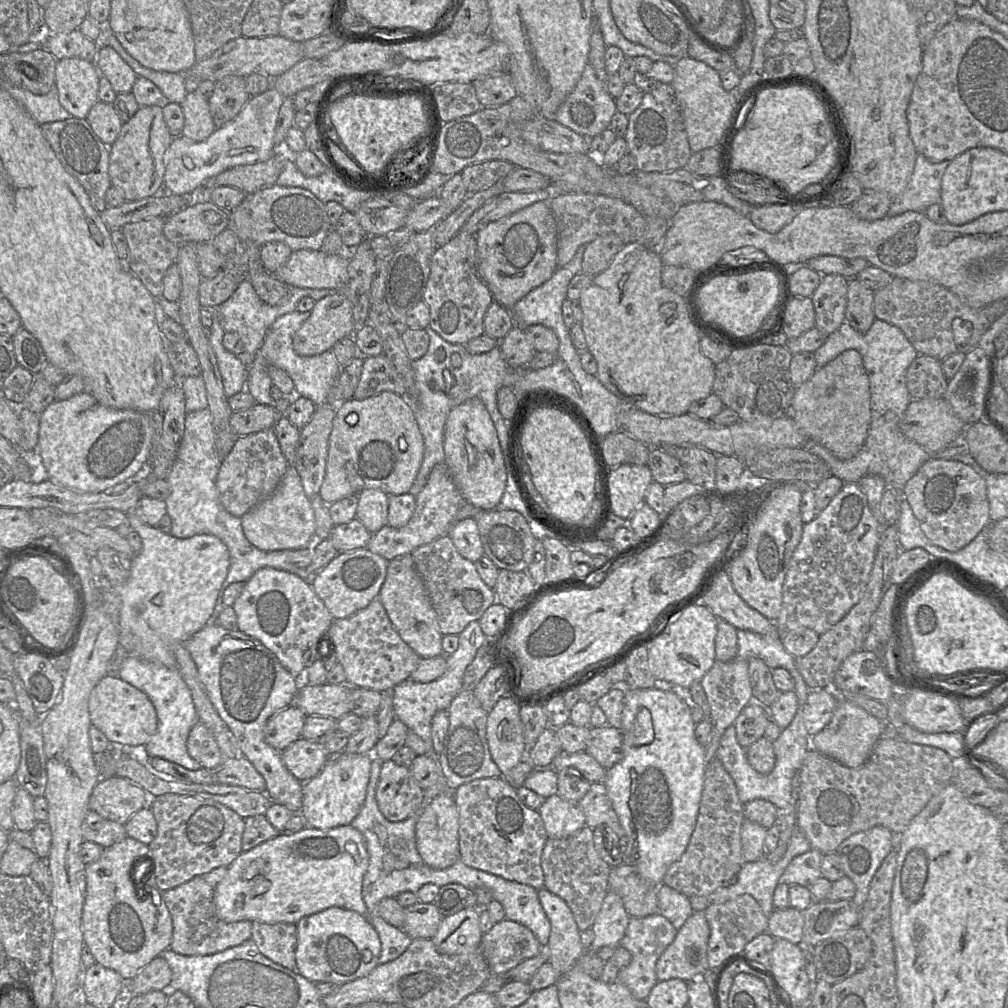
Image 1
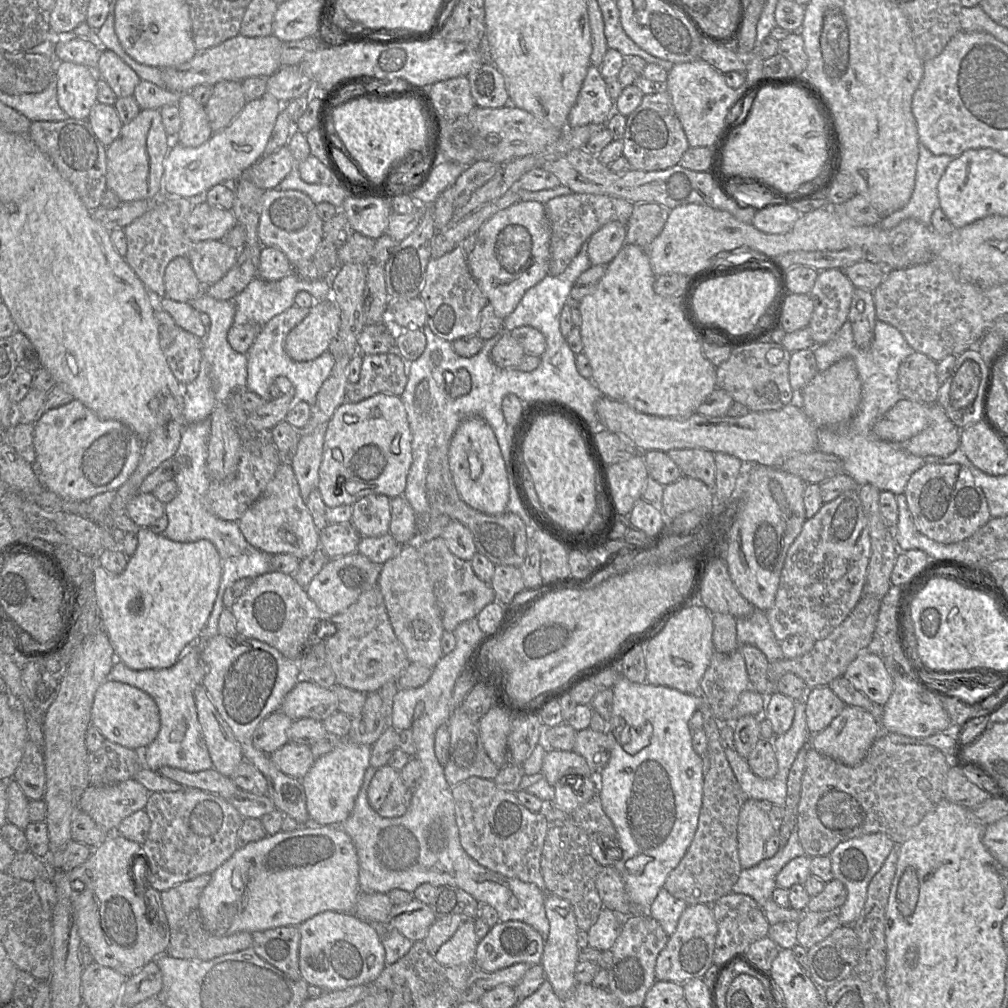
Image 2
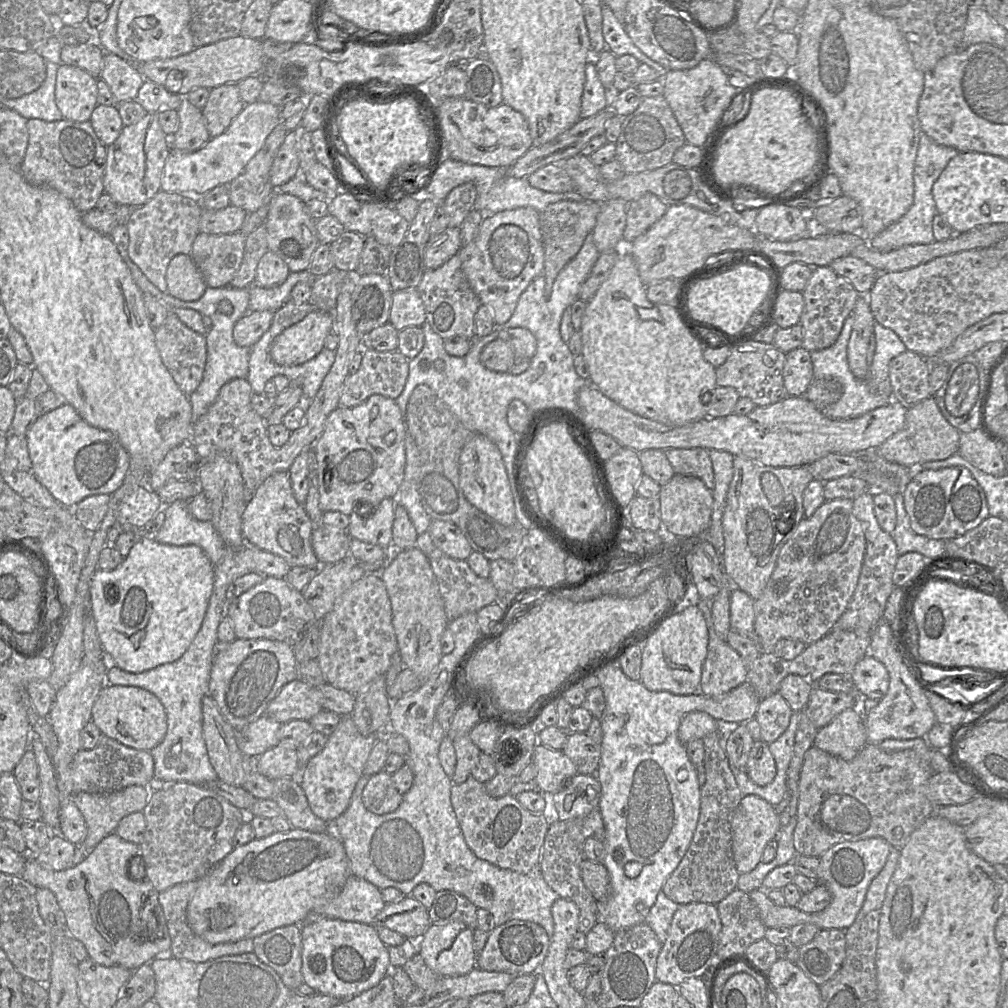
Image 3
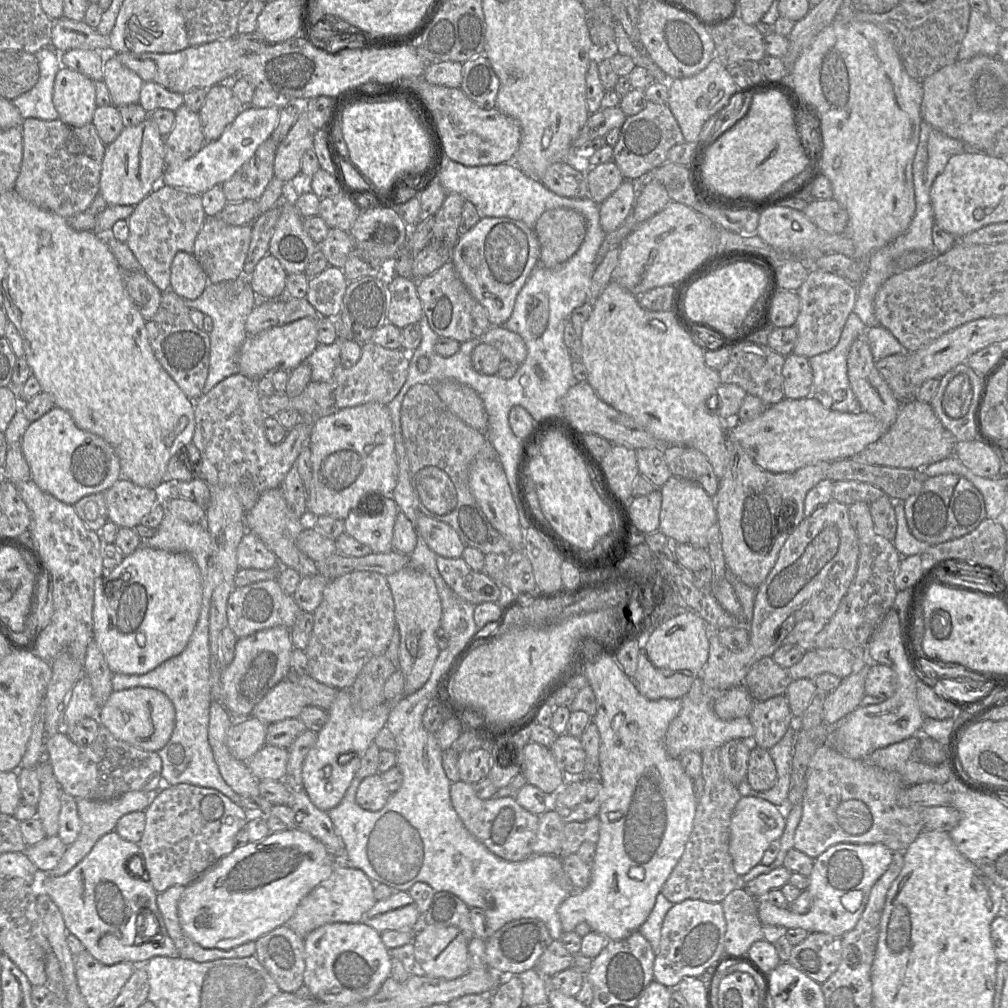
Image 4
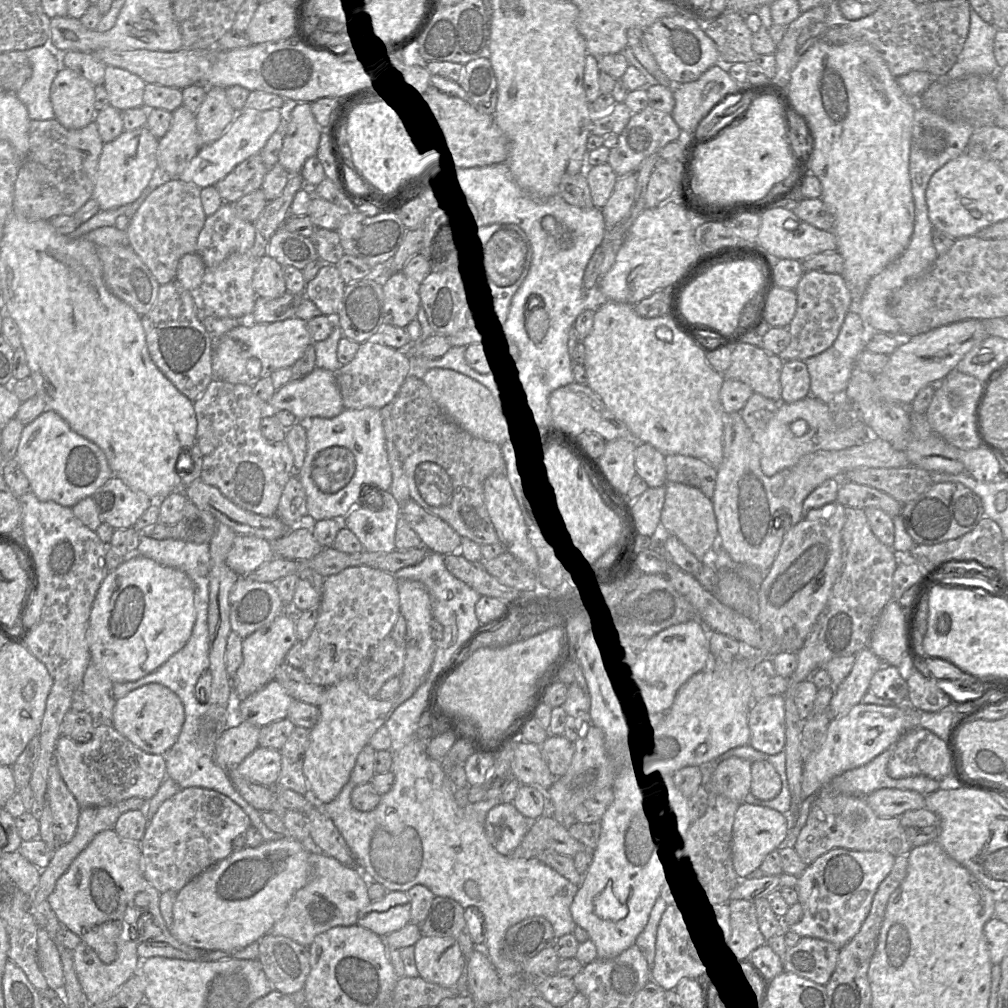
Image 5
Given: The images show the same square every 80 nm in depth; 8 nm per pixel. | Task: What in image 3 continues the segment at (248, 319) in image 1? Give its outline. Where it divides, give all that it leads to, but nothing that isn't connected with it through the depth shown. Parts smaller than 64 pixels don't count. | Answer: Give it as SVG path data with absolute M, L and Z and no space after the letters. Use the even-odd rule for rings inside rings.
M303 270L299 272L290 272L286 281L277 287L264 288L256 284L252 284L248 288L248 311L276 311L290 299L290 293L297 283L305 282L312 286L316 277L317 276L314 276L308 270Z

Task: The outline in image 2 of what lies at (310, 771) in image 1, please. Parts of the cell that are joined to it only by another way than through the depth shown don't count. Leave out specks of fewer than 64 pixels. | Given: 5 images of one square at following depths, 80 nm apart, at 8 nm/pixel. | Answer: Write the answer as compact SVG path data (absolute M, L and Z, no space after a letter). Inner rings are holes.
M287 742L269 756L281 772L295 779L302 779L316 759L309 745L294 742Z

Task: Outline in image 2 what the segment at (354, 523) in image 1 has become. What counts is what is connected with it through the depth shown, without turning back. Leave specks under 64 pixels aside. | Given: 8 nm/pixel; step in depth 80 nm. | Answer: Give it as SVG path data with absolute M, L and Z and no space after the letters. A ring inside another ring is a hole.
M351 521L328 524L319 532L319 548L333 559L357 552L361 538Z

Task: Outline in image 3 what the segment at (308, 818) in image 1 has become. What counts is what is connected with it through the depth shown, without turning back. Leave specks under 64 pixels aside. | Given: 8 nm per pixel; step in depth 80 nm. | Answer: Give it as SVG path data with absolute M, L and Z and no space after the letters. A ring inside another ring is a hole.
M350 715L341 716L324 748L308 761L299 776L294 777L299 781L309 806L317 817L333 823L347 809L372 747L380 738L382 733L366 736L360 734Z

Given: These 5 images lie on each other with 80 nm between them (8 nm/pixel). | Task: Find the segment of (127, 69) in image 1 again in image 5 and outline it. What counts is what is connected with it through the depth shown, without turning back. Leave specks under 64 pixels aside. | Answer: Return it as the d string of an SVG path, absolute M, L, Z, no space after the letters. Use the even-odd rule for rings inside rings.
M105 67L104 87L109 103L121 112L144 106L145 85L143 79L125 69Z

